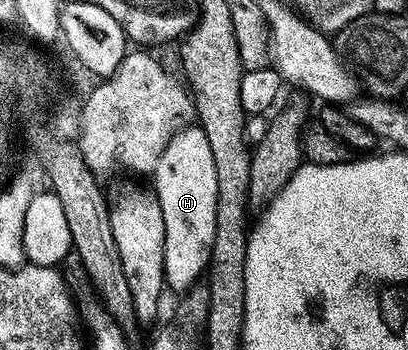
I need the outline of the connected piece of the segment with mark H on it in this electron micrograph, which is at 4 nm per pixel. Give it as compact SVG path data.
M190 124L178 131L164 148L164 156L156 164L152 175L152 189L160 200L160 212L164 212L164 273L169 289L183 292L195 285L207 273L212 244L216 240L216 160L212 160L212 148L208 148L208 136L201 125Z

